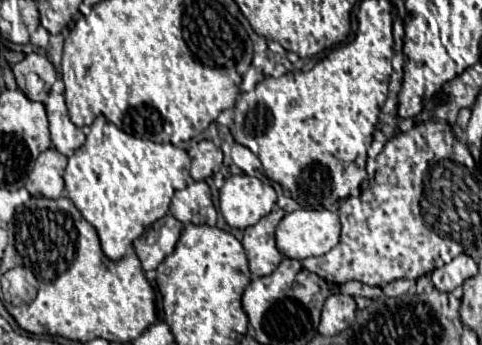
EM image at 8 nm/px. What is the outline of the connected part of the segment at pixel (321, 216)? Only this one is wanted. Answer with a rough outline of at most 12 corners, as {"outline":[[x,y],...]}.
{"outline":[[296,210],[276,228],[286,258],[330,252],[340,240],[338,214]]}

